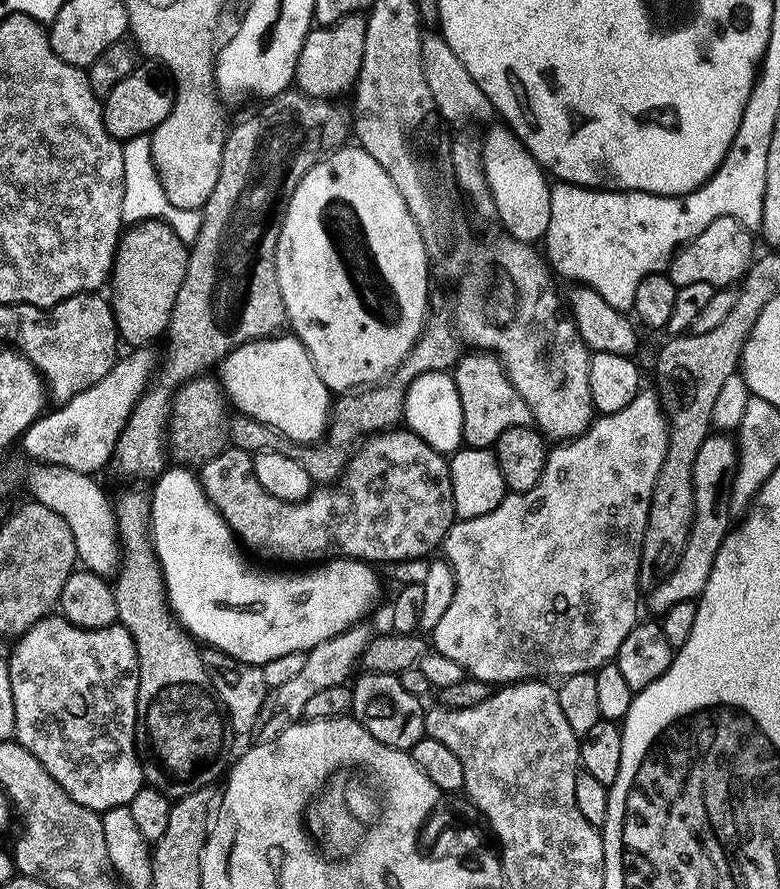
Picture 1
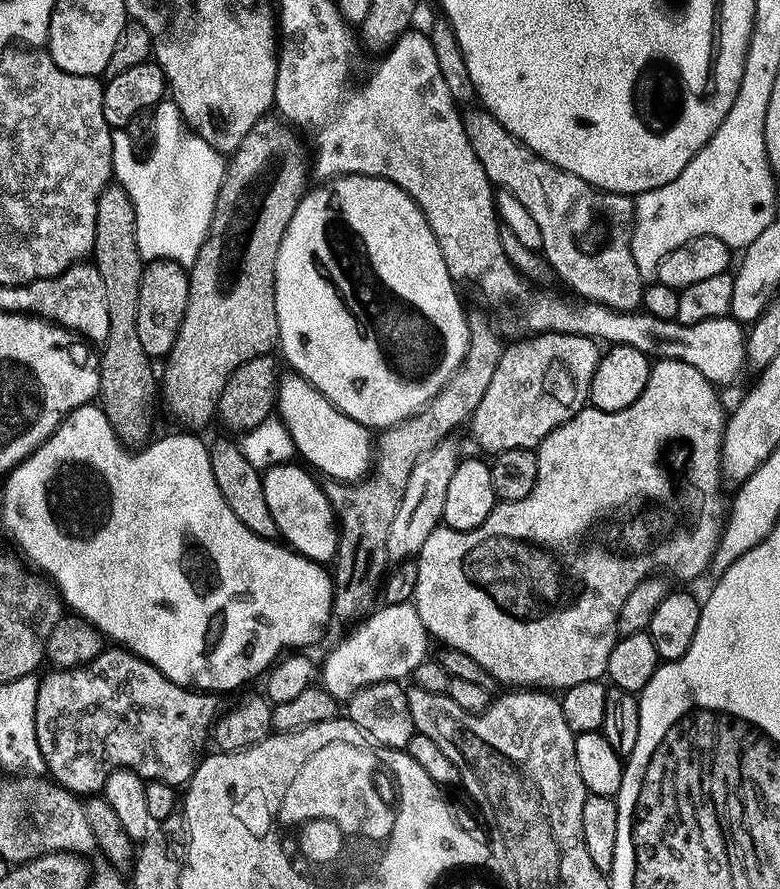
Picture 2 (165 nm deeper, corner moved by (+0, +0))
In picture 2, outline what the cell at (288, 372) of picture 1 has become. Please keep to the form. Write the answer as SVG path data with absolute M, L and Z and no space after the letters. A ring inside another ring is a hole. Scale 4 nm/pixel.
M288 374L285 380L283 377L278 384L276 408L279 419L283 420L292 435L297 453L301 457L304 455L317 473L325 472L328 480L341 482L365 479L374 460L373 433L335 408L309 380L295 374Z

